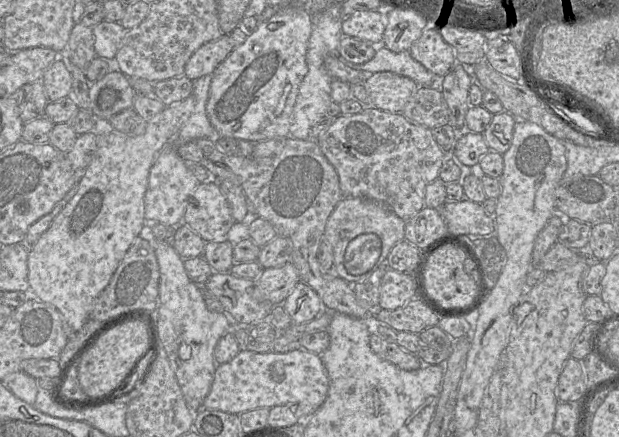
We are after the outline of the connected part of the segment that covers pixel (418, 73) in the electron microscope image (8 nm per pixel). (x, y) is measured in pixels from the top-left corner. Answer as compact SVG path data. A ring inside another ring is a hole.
M377 45L374 57L368 62L363 64L345 62L345 64L368 73L390 71L412 79L419 86L435 86L440 79L417 62L408 50L393 52L384 45Z

